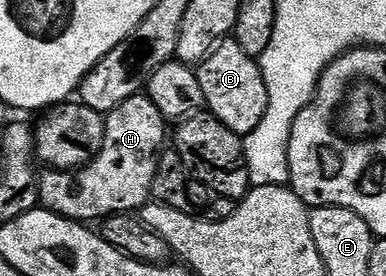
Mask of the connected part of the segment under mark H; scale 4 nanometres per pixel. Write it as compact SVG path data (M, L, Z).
M141 94L134 98L126 98L122 106L107 113L104 125L106 138L102 150L87 167L77 170L48 170L41 175L40 204L48 207L45 209L49 213L62 216L65 220L100 222L109 216L139 213L140 209L152 200L154 174L158 170L158 162L165 147L163 146L164 127L166 127L164 115L160 113L158 106L154 106L154 102L147 94Z

